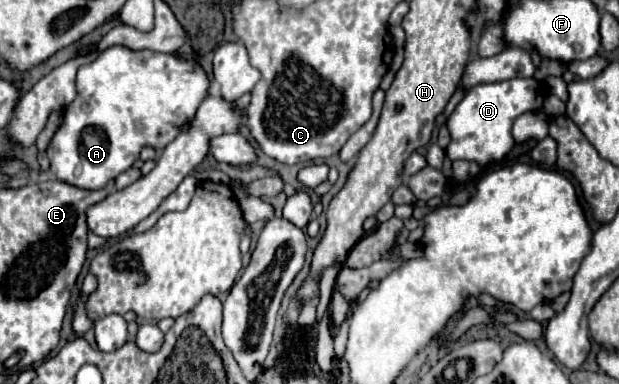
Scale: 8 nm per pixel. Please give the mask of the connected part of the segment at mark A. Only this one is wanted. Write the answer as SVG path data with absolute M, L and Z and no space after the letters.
M111 46L99 52L95 60L83 64L77 70L75 86L77 96L71 104L67 104L63 112L63 124L51 138L47 156L51 162L51 172L57 180L85 190L101 190L121 172L131 168L131 164L139 160L139 152L145 146L163 150L171 140L175 140L175 136L179 134L179 128L175 128L175 124L187 124L193 120L199 104L209 94L211 80L197 60L185 60L175 54L153 50Z

